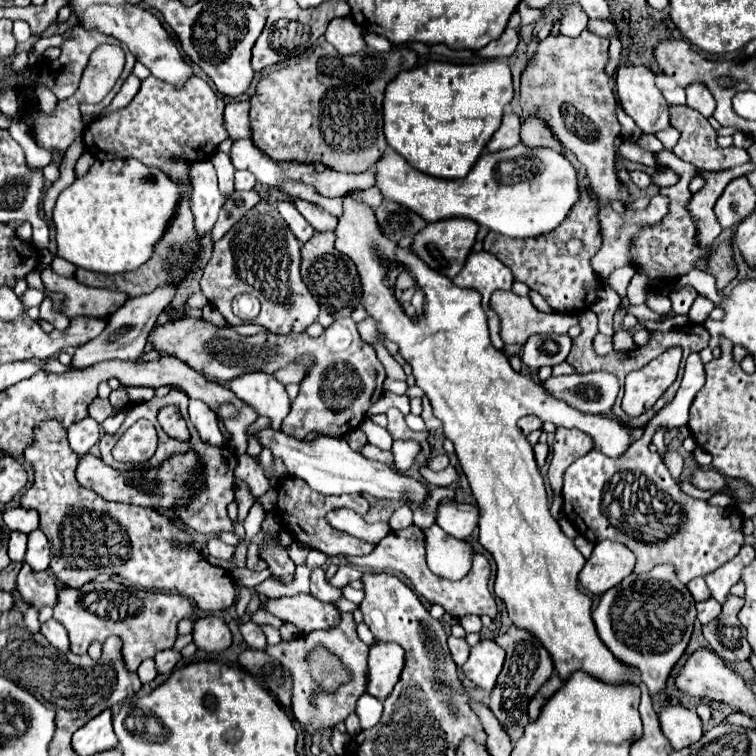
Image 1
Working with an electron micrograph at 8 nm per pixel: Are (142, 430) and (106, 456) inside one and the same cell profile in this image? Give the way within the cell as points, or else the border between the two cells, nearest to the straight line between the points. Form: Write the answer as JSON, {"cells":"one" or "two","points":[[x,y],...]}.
{"cells":"two","points":[[116,461],[113,456],[113,448],[116,446],[118,439],[120,439],[121,437]]}

